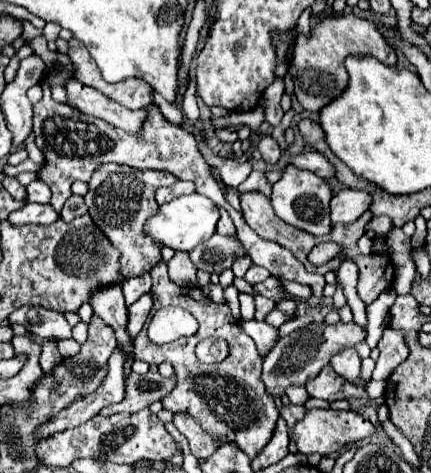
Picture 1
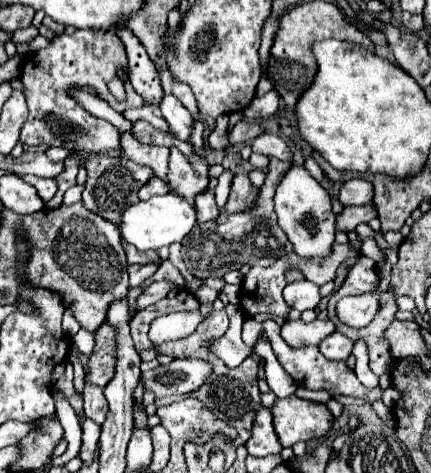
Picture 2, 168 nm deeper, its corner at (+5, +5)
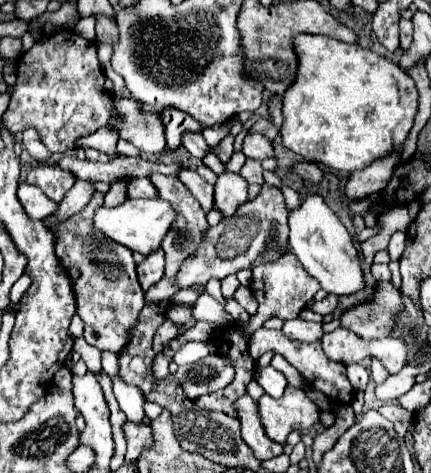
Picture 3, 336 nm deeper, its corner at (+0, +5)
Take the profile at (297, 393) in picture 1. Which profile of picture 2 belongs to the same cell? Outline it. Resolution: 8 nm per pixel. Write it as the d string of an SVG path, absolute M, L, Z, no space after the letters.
M259 342L255 346L255 352L265 358L265 380L271 388L271 392L277 396L277 398L285 398L285 396L291 396L295 394L295 380L291 380L291 376L287 376L287 372L283 370L283 366L275 360L275 354L271 352L269 344L267 342Z

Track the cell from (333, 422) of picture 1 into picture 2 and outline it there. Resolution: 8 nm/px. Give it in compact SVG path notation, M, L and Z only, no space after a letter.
M297 396L277 398L271 408L279 444L289 448L299 440L321 438L331 430L333 416L325 404L301 400Z

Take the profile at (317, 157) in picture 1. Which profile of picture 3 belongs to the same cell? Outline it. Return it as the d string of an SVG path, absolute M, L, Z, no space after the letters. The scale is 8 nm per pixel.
M248 134L244 138L244 148L242 152L248 156L248 158L254 158L254 160L264 160L264 158L272 158L274 156L274 146L272 142L262 136L262 134Z

